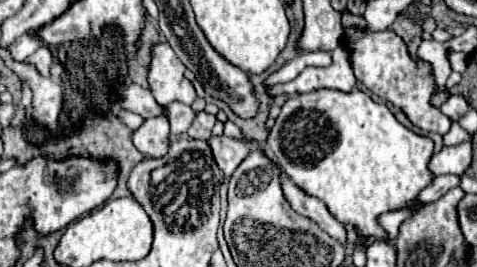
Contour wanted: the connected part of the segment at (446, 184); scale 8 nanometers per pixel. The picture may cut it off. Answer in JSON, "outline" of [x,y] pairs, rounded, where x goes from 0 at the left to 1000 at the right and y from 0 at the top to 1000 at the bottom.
{"outline":[[[935,652],[935,659],[914,659],[914,674],[889,712],[881,719],[876,749],[885,749],[889,764],[901,764],[901,757],[914,757],[918,742],[927,742],[943,704],[952,697],[964,697],[964,659],[956,652]]]}

